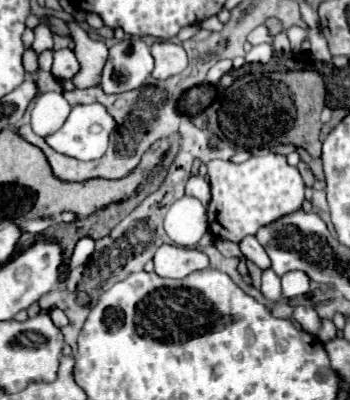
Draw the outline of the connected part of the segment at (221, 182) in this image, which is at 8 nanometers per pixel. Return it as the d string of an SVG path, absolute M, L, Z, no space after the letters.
M268 152L240 164L212 160L208 164L208 178L212 188L208 224L216 238L240 242L244 236L256 234L256 228L270 224L288 212L294 212L304 202L302 176L298 168L290 166L282 154Z

